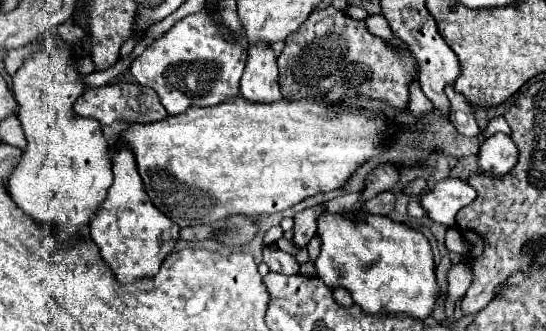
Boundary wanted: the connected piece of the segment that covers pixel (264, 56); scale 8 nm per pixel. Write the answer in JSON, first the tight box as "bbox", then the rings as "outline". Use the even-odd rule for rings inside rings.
{"bbox":[240,43,282,103],"outline":[[[258,43],[248,49],[248,61],[240,79],[240,97],[250,103],[274,103],[282,99],[278,87],[278,67],[274,51]]]}

